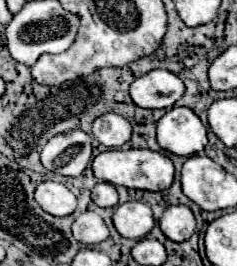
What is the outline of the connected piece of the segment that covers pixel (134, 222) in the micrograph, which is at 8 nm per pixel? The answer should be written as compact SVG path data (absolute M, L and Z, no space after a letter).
M129 201L115 209L113 225L121 237L143 239L155 225L149 205L141 201Z

